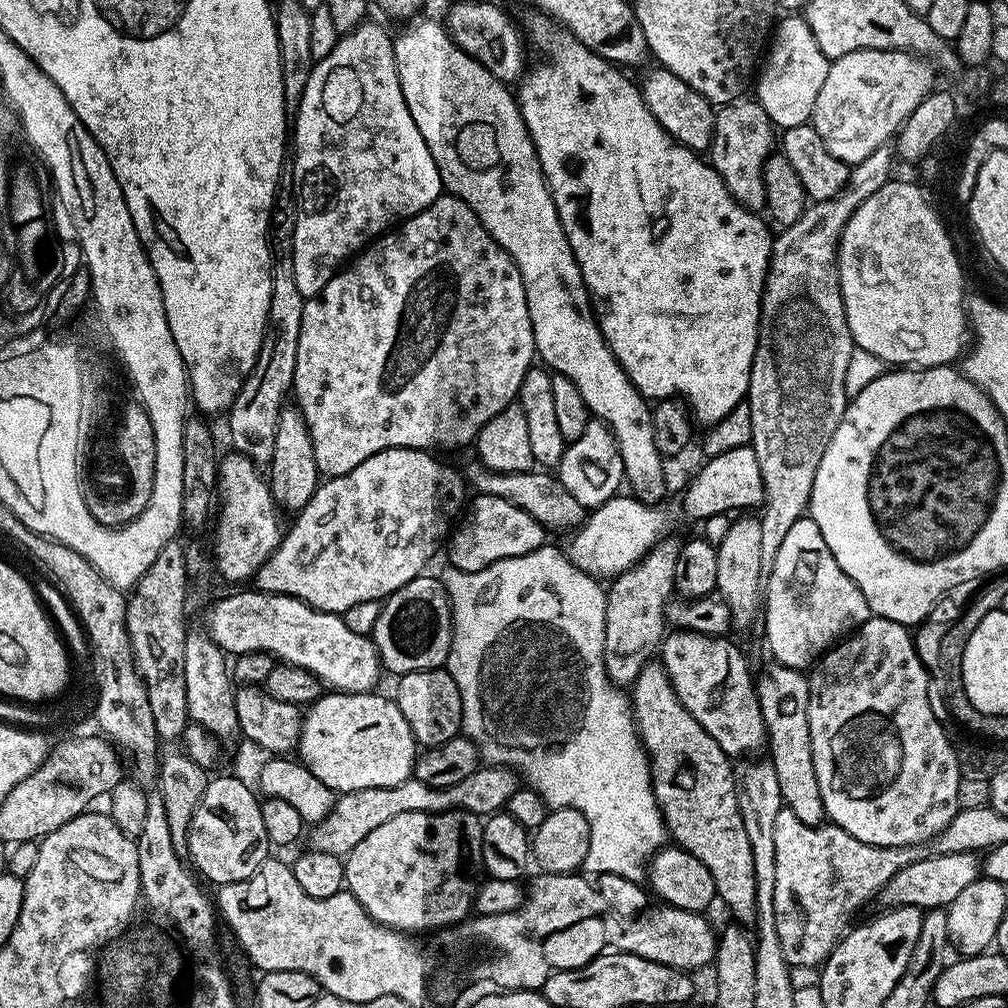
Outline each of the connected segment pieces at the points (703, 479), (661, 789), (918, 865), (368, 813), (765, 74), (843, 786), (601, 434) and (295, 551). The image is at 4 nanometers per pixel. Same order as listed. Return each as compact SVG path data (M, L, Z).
M751 445L709 457L704 463L704 468L693 478L682 500L682 510L688 517L704 520L730 510L754 510L752 508L763 505L765 484Z
M645 664L631 685L630 699L636 730L650 761L652 793L664 815L667 835L710 870L716 895L728 903L736 919L733 921L751 925L756 918L754 854L750 854L750 838L746 838L746 826L742 826L733 761L682 706L663 664Z
M975 852L962 854L924 854L919 860L911 862L903 868L888 885L881 890L878 900L884 903L885 909L914 906L921 910L930 908L947 909L948 905L966 890L975 880L981 879L982 860Z
M481 766L470 778L462 778L455 786L435 788L426 786L426 782L409 778L398 782L398 786L374 786L366 790L345 792L337 799L336 805L316 824L311 825L307 833L307 847L314 852L325 852L344 858L370 830L382 826L382 822L390 822L397 814L411 812L472 812L475 816L487 818L507 805L510 794L518 787L518 777L510 768Z
M796 14L782 20L775 25L771 33L770 43L754 84L755 99L762 106L762 110L766 110L773 125L780 130L790 126L802 126L811 121L814 102L818 102L818 94L826 82L830 63L826 54L822 54L803 15Z
M872 616L860 628L855 629L847 638L841 639L835 646L829 648L810 668L808 689L808 717L810 718L810 742L814 754L814 774L818 774L818 790L822 794L825 817L837 828L846 830L858 842L866 842L883 848L911 848L924 846L936 839L946 826L950 826L950 818L959 812L958 782L961 775L956 761L956 750L953 741L948 740L936 712L932 709L932 696L928 693L928 672L916 653L916 644L907 627L898 622L890 622L881 616Z
M595 418L589 419L581 437L565 447L558 465L558 475L562 486L566 486L566 490L570 490L570 494L574 494L574 498L578 498L586 510L602 506L621 491L626 480L622 454L614 434L606 424Z
M391 448L390 450L382 450L378 454L374 454L370 458L366 458L366 462L358 462L358 466L354 466L354 470L350 470L341 476L334 476L325 479L316 487L314 498L310 498L310 502L306 502L306 506L301 512L295 513L292 529L285 531L280 538L280 544L270 554L270 558L266 558L266 562L262 562L262 566L256 571L254 577L254 588L257 592L273 592L279 596L293 596L302 602L306 602L312 608L317 608L323 612L335 612L342 614L346 610L350 610L350 606L358 606L358 602L372 602L374 600L383 601L390 594L394 594L394 590L398 590L402 586L406 586L406 582L410 582L415 576L421 575L425 571L424 568L436 556L436 551L440 548L440 543L449 539L450 533L453 531L454 525L457 523L458 517L461 515L462 509L465 507L464 492L466 493L466 481L459 471L456 472L448 464L443 464L440 460L435 460L431 451L422 448Z

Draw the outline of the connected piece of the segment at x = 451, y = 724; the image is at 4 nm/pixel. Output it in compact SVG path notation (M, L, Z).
M427 668L421 672L405 672L396 684L394 699L406 726L414 734L417 745L425 749L437 748L440 744L450 742L450 738L461 735L462 698L454 678L444 668Z

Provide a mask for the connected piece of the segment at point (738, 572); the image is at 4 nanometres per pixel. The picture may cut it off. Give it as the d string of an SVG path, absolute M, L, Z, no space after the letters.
M752 514L741 515L741 520L736 520L724 532L724 537L718 540L716 553L718 554L718 582L716 592L720 599L726 602L726 606L732 615L730 624L735 628L748 628L752 623L757 623L758 613L762 608L762 591L759 588L759 575L761 573L761 547L762 526L759 519Z

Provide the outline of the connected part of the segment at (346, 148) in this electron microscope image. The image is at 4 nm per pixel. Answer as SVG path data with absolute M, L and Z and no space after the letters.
M365 22L360 24L352 32L345 32L339 37L334 46L334 50L330 50L330 54L326 54L326 58L315 61L312 65L312 73L310 74L310 82L306 82L306 90L302 94L302 102L296 108L294 117L294 140L296 136L296 161L290 164L292 169L292 186L296 193L296 225L294 226L294 282L298 286L298 290L305 298L318 294L318 290L322 290L322 286L326 286L326 282L330 282L330 278L335 276L338 269L349 258L355 257L365 246L372 243L373 240L384 235L393 226L409 220L411 216L418 215L422 210L426 210L431 204L436 201L442 194L442 185L440 183L440 175L438 174L438 166L434 162L434 158L430 154L430 150L426 146L426 142L422 138L422 134L418 134L418 126L414 126L414 118L410 118L410 110L406 106L406 98L402 98L402 86L398 82L398 70L394 62L394 50L392 49L393 37L388 36L388 32L380 24L372 24L373 22Z

